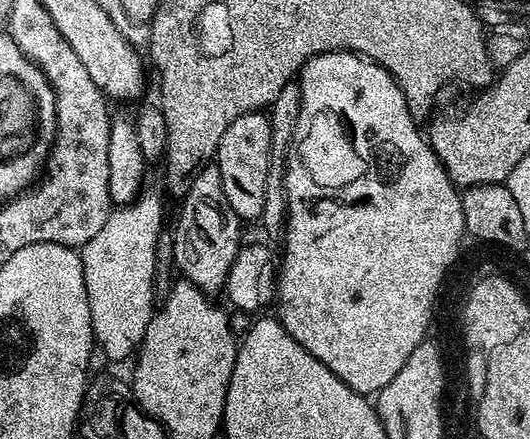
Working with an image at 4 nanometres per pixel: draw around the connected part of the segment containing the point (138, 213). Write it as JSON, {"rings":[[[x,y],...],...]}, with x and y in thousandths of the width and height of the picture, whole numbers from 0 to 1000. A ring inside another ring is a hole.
{"rings":[[[270,440],[238,469],[219,469],[175,549],[153,567],[179,779],[185,797],[209,818],[245,820],[260,802],[274,749],[281,749],[281,731],[296,706],[289,658],[292,579],[296,540],[309,522],[306,458]]]}

